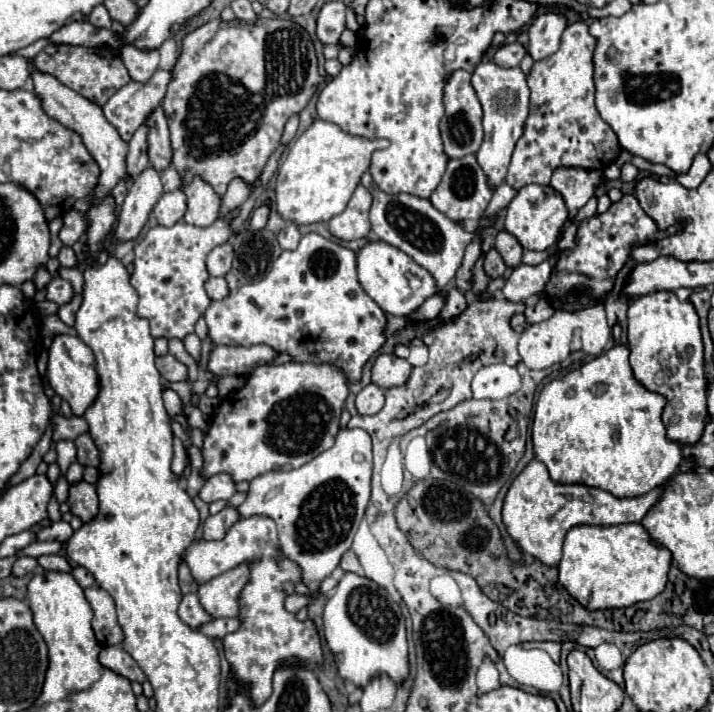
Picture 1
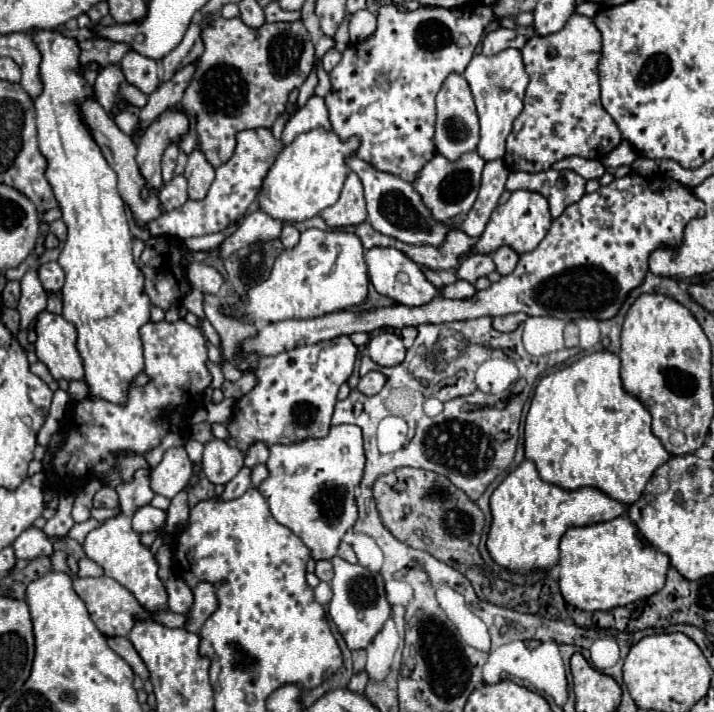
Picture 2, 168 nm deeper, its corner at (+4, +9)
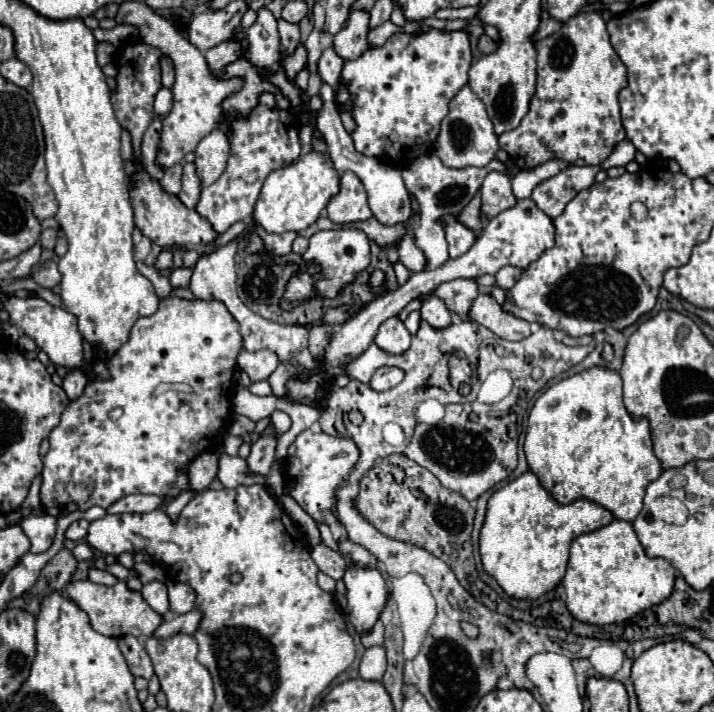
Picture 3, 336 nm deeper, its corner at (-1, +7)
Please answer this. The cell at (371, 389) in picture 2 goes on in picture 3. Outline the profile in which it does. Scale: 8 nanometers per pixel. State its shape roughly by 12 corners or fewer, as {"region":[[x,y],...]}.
{"region":[[379,368],[369,386],[377,392],[397,386],[403,380],[399,368]]}

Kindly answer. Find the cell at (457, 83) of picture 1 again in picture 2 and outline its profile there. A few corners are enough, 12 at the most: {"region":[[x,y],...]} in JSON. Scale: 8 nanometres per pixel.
{"region":[[464,76],[436,96],[434,144],[450,162],[478,146],[478,114]]}

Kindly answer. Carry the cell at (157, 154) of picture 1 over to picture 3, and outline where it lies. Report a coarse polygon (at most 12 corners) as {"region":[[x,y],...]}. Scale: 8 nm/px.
{"region":[[183,164],[167,168],[161,178],[163,190],[181,190]]}

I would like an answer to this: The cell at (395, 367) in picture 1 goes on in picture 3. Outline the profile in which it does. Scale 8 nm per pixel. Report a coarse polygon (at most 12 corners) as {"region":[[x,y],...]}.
{"region":[[395,316],[379,326],[375,344],[399,356],[409,350],[411,334]]}

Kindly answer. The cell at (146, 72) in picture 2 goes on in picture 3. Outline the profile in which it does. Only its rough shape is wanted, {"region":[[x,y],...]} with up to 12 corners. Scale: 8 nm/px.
{"region":[[161,86],[155,94],[155,114],[159,118],[171,110],[171,90]]}

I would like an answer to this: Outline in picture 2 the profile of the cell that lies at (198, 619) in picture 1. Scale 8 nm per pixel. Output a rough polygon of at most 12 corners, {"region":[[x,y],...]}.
{"region":[[168,578],[168,610],[186,614],[194,602],[182,578]]}

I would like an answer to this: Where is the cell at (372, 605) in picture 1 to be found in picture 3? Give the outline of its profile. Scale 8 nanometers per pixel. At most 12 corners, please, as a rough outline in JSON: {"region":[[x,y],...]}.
{"region":[[349,564],[347,618],[363,636],[385,608],[385,580]]}

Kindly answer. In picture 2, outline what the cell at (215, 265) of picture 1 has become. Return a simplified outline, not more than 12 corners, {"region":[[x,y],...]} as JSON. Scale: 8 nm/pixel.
{"region":[[248,214],[222,242],[220,258],[254,242],[278,240],[280,220]]}

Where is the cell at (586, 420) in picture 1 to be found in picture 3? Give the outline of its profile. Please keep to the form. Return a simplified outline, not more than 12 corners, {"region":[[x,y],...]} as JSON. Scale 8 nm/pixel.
{"region":[[619,372],[549,386],[525,456],[561,504],[633,522],[663,466]]}

